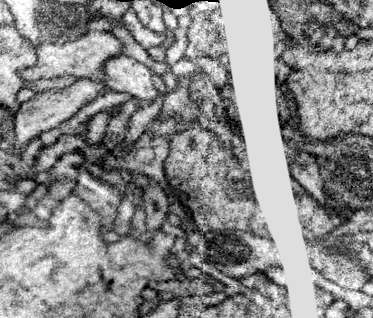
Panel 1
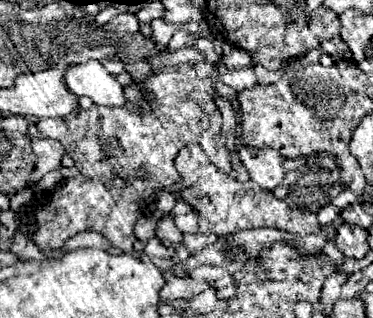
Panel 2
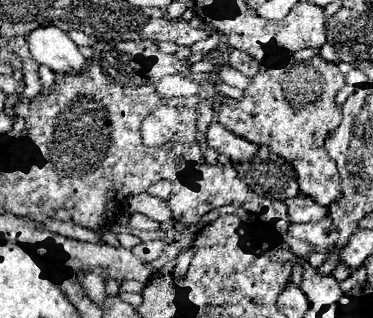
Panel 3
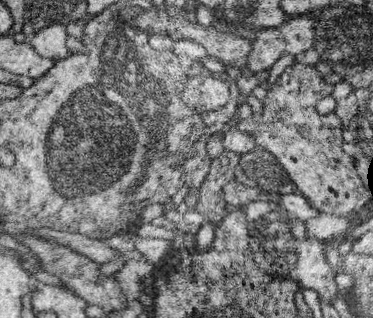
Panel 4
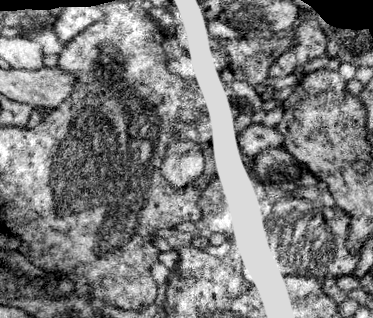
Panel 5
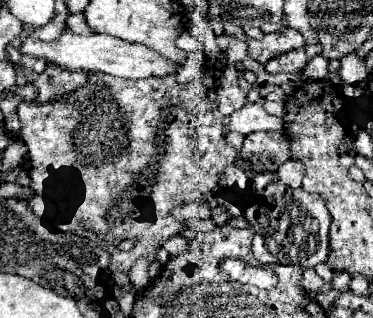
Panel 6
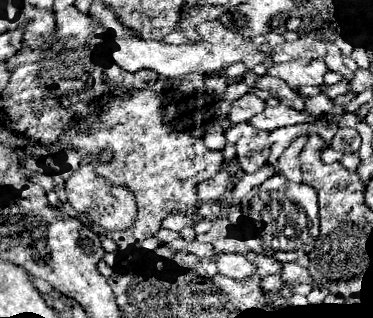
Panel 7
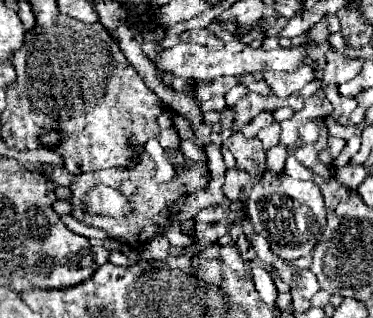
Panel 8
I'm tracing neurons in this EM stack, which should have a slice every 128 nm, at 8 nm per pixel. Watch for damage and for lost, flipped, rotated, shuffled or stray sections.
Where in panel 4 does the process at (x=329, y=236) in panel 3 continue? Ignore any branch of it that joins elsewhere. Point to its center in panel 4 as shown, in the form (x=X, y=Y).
(x=326, y=228)

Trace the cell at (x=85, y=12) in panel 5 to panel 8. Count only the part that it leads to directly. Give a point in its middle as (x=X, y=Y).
(x=72, y=2)

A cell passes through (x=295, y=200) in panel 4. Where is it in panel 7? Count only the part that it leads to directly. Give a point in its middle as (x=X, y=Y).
(x=290, y=164)

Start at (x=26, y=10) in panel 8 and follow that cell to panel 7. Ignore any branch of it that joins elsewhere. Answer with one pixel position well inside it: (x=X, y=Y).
(x=40, y=27)

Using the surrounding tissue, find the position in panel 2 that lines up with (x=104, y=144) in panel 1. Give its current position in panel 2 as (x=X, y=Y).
(x=98, y=161)

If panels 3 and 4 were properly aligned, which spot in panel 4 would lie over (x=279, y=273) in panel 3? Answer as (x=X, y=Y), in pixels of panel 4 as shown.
(x=292, y=277)

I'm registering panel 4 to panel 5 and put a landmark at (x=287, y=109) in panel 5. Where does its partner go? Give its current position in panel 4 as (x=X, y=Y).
(x=270, y=110)

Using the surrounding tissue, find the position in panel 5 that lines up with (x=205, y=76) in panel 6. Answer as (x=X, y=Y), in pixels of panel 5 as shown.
(x=188, y=101)

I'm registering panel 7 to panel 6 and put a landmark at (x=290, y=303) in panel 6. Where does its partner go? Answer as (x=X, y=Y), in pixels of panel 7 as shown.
(x=278, y=300)

